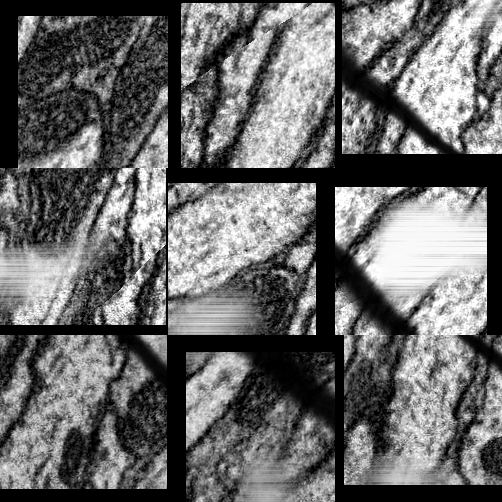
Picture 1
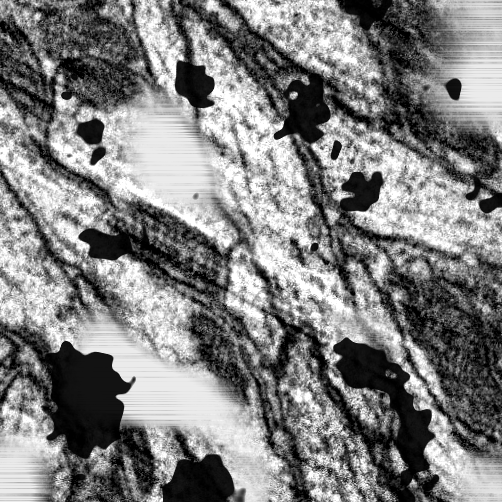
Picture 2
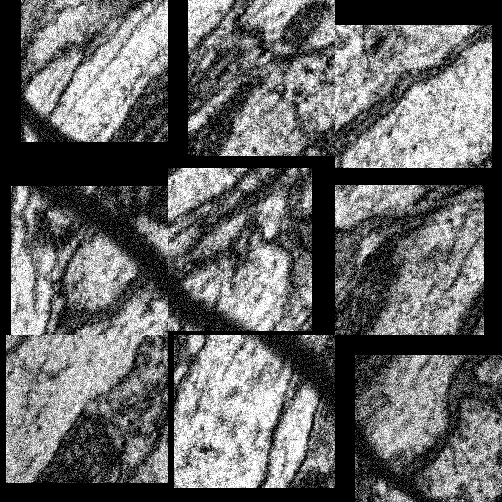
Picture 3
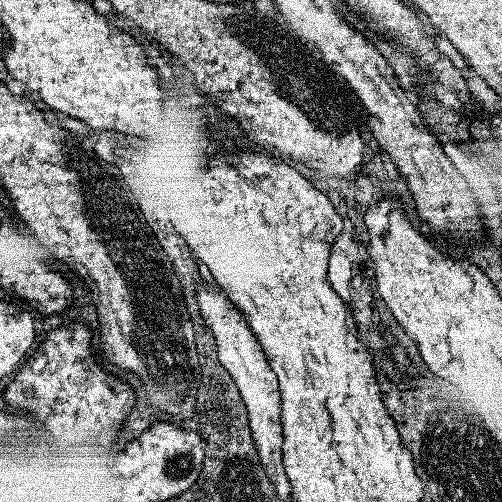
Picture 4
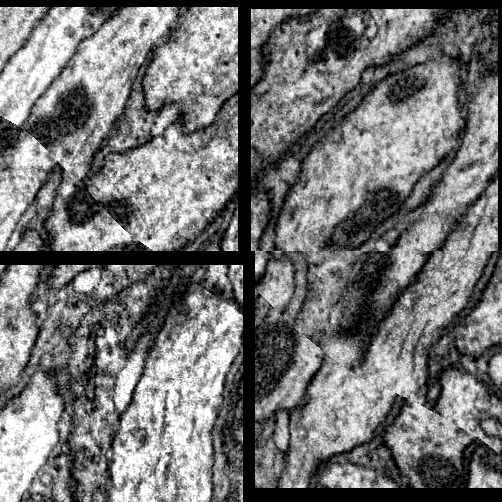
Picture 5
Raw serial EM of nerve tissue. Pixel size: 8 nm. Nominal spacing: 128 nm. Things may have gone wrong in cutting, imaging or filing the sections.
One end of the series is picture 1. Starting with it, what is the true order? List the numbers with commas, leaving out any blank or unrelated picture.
1, 2, 5, 3, 4

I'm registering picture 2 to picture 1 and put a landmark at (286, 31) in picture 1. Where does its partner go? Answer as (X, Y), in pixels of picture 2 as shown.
(234, 364)

